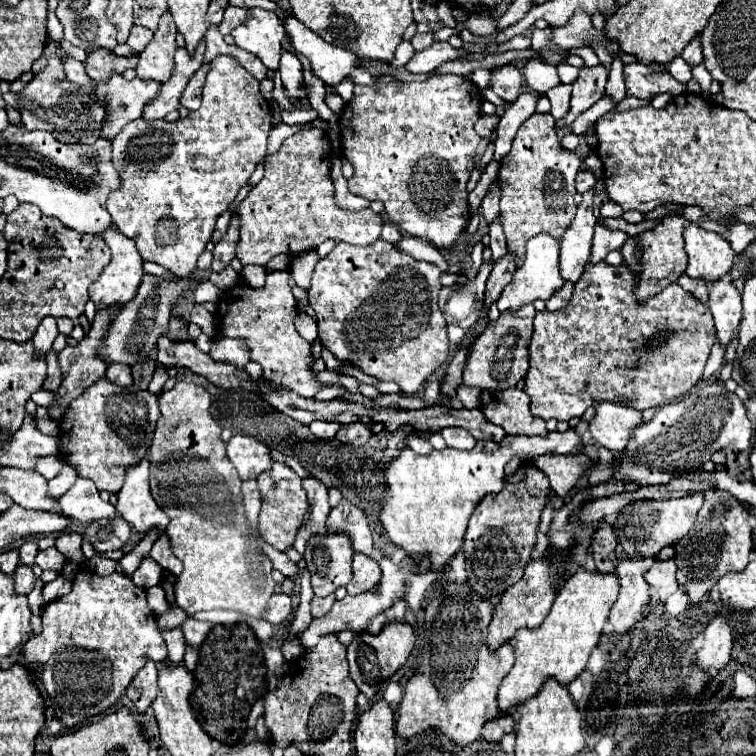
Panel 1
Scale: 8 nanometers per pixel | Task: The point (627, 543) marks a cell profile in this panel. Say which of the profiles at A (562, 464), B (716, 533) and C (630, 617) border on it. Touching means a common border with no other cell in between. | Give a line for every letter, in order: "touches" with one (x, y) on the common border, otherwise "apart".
A: apart
B: touches (692, 524)
C: touches (642, 555)

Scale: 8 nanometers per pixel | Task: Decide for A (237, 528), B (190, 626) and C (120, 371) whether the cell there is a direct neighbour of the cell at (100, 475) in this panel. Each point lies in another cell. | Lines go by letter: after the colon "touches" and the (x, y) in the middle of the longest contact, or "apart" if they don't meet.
A: touches (157, 420)
B: apart
C: touches (117, 384)

